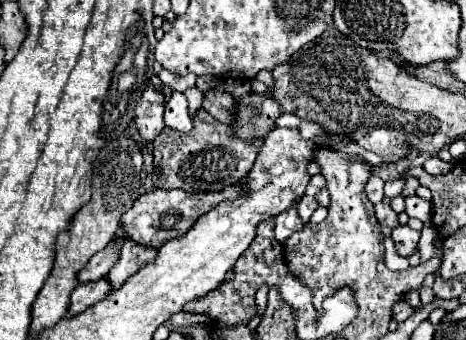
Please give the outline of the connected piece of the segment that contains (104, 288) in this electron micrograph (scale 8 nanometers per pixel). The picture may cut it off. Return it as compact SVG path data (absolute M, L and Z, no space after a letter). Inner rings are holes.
M100 278L96 282L88 282L88 284L80 284L76 286L72 298L70 298L70 308L68 314L76 316L80 312L84 312L88 306L96 304L98 300L102 300L108 292L110 292L110 282L106 278Z

